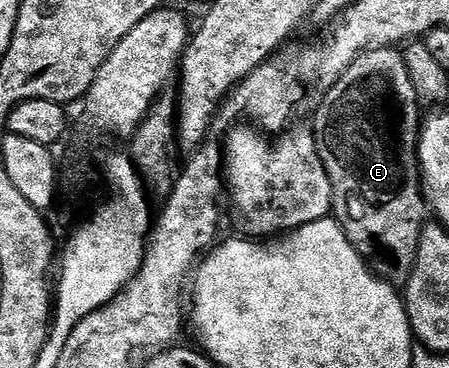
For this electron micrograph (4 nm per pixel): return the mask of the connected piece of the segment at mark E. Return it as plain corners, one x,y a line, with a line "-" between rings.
398,47
370,48
368,52
362,52
360,56
345,70
330,90
322,93
319,109
315,112
315,145
317,154
321,154
321,162
329,174
329,182
333,186
333,218
343,228
343,232
349,238
349,242
359,252
359,255
367,261
367,267
380,276
386,284
405,286
409,282
409,274
413,274
413,262
417,262
417,246
423,233
425,217
429,209
424,201
421,191
421,173
419,171
419,133
421,131
421,115
419,108
421,102
413,90
413,82
409,82
409,70
405,66
405,58

